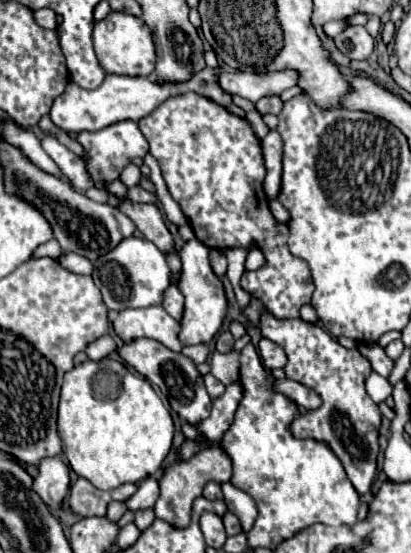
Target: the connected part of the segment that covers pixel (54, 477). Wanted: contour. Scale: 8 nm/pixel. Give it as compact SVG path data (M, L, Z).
M45 458L39 464L39 476L33 480L35 492L49 508L61 508L69 494L69 468L61 458Z

